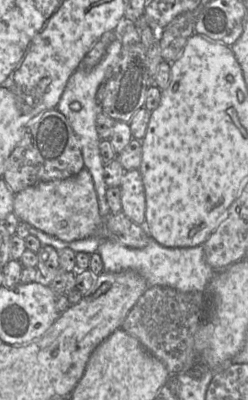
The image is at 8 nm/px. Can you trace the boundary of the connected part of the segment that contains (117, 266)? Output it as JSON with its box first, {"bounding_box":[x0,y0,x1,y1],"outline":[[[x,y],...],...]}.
{"bounding_box":[96,237,216,292],"outline":[[[106,237],[96,251],[103,262],[103,271],[118,273],[131,270],[141,275],[148,287],[164,286],[171,287],[180,292],[203,291],[216,271],[211,268],[205,260],[203,246],[195,247],[164,247],[154,240],[142,249],[134,249]]]}

